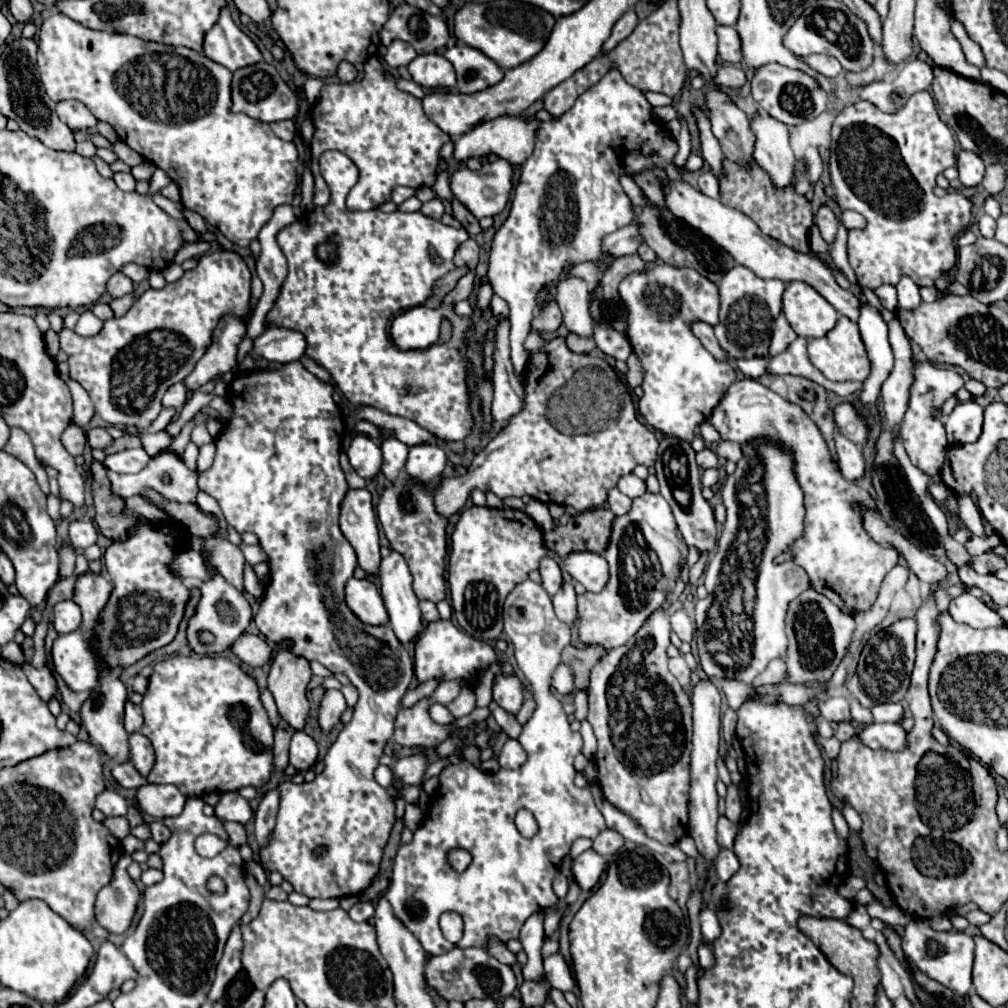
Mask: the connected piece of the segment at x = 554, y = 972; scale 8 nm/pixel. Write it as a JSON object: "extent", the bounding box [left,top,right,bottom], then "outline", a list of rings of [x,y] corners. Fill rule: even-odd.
{"extent":[544,954,576,992],"outline":[[[552,954],[544,960],[544,972],[546,972],[546,978],[550,980],[552,988],[558,988],[560,992],[574,990],[576,984],[574,984],[572,972],[560,954]]]}

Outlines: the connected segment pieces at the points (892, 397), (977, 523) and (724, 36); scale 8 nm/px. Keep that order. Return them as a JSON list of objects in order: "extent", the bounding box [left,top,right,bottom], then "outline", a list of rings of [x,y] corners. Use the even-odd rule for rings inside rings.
[{"extent":[882,318,914,434],"outline":[[[896,318],[888,322],[888,328],[890,328],[890,346],[894,352],[894,370],[882,384],[882,408],[886,412],[886,420],[892,432],[898,434],[900,422],[908,408],[910,388],[914,384],[914,360],[910,340]]]},{"extent":[956,494,986,536],"outline":[[[956,494],[956,502],[958,502],[958,516],[972,530],[972,534],[986,536],[984,526],[982,526],[982,516],[980,516],[976,504],[972,502],[972,498],[968,494]]]},{"extent":[718,26,742,64],"outline":[[[718,26],[718,56],[728,64],[742,62],[742,44],[734,26]]]}]

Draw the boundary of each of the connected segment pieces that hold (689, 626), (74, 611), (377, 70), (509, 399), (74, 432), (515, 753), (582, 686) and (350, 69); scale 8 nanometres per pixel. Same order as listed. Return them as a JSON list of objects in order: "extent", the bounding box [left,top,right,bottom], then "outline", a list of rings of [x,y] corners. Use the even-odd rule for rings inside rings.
[{"extent":[670,610,696,643],"outline":[[[684,610],[674,612],[670,622],[672,622],[672,630],[680,636],[682,642],[690,643],[692,641],[696,632],[696,624],[692,618],[688,618],[688,614]]]},{"extent":[52,600,82,634],"outline":[[[64,600],[64,602],[58,602],[54,606],[54,620],[52,620],[56,632],[60,634],[66,634],[66,632],[74,632],[80,628],[82,624],[82,612],[80,612],[80,606],[72,600]]]},{"extent":[312,56,450,212],"outline":[[[376,56],[366,62],[366,74],[360,82],[330,82],[322,86],[320,100],[312,110],[312,122],[312,170],[318,170],[316,162],[322,152],[338,150],[344,152],[360,172],[356,186],[346,198],[350,212],[372,210],[390,202],[394,186],[434,186],[440,148],[450,140],[448,134],[424,116],[418,98],[398,90],[396,78]]]},{"extent":[492,320,524,424],"outline":[[[500,320],[494,338],[494,400],[492,400],[492,420],[506,424],[510,416],[520,412],[524,388],[518,380],[514,366],[510,362],[510,320]]]},{"extent":[62,426,86,456],"outline":[[[68,426],[68,428],[64,430],[62,444],[64,444],[64,448],[66,448],[70,454],[74,454],[74,456],[82,454],[82,452],[84,452],[84,446],[86,446],[84,430],[82,430],[80,426]]]},{"extent":[498,740,526,768],"outline":[[[508,740],[500,752],[498,764],[502,768],[520,768],[526,762],[526,752],[518,740]]]},{"extent":[562,646,608,690],"outline":[[[566,646],[562,650],[562,662],[568,664],[572,670],[576,670],[574,676],[574,684],[578,690],[586,690],[588,688],[588,676],[592,666],[606,654],[608,650],[602,646],[588,646],[584,650],[578,650],[574,646]]]},{"extent":[336,62,356,82],"outline":[[[342,62],[338,66],[338,74],[336,76],[338,76],[340,82],[352,82],[356,78],[356,68],[352,64],[348,64],[348,62]]]}]

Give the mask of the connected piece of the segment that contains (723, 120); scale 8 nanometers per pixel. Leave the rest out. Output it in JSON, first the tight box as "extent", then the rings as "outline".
{"extent":[706,90,752,164],"outline":[[[710,90],[706,104],[712,132],[720,140],[724,158],[748,164],[748,160],[752,160],[752,130],[748,128],[748,116],[720,90]]]}

